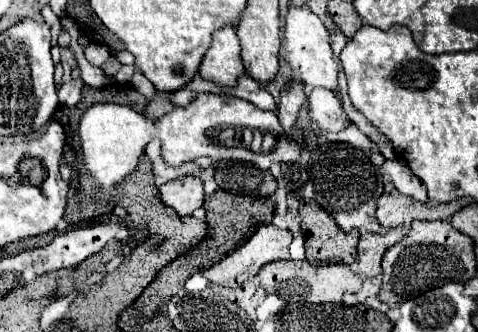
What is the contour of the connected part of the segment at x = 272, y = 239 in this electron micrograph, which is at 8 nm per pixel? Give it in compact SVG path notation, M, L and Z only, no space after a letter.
M274 224L260 226L258 232L256 232L244 246L240 246L240 248L234 250L232 254L228 254L222 262L218 262L218 264L214 264L212 268L208 268L208 270L204 272L204 276L206 276L210 282L214 282L214 284L222 284L222 286L226 286L226 288L238 288L238 286L242 286L244 280L254 278L264 264L274 262L274 260L288 260L288 258L290 258L290 254L288 254L290 242L292 242L290 230L280 230L280 228L276 228Z

